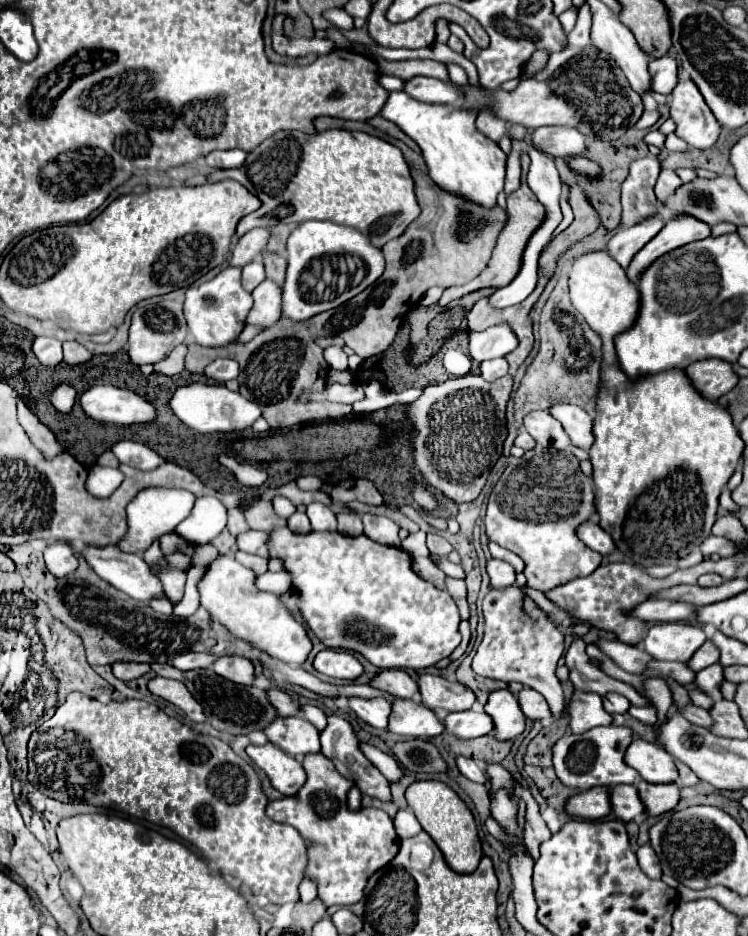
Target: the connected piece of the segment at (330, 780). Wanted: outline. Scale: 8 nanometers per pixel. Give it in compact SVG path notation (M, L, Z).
M308 753L302 765L308 773L304 787L294 797L270 801L266 813L274 821L292 825L308 841L306 877L316 879L318 897L324 905L352 905L364 897L368 877L394 859L400 841L392 819L382 809L350 811L346 807L346 793L354 783L342 777L328 757L322 753Z

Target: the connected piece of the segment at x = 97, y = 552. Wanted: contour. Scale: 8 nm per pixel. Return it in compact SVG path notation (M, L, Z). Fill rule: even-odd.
M108 545L108 547L84 547L82 555L84 555L84 559L88 561L88 565L94 569L94 573L98 577L108 581L118 591L130 595L132 599L136 599L136 601L166 599L166 593L164 593L164 587L162 587L160 579L148 571L148 565L144 563L144 559L140 555L120 553L114 545Z

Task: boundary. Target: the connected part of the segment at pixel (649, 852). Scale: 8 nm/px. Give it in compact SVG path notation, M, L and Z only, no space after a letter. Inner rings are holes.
M644 845L640 847L640 851L636 853L638 855L638 863L640 863L640 869L650 877L650 879L660 879L662 877L662 871L660 871L660 863L658 863L658 857L654 853L654 849L650 845Z

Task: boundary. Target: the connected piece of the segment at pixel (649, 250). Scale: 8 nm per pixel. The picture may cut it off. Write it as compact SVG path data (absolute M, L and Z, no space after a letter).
M674 217L674 221L666 221L666 225L662 227L662 231L644 245L642 251L636 253L636 257L632 259L630 267L628 267L628 277L632 281L636 281L642 273L642 269L646 269L654 259L658 259L660 255L682 247L686 243L698 241L698 239L706 239L710 237L712 227L706 225L704 221L698 221L696 217Z

